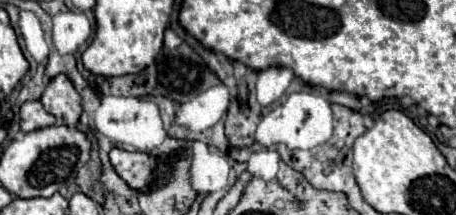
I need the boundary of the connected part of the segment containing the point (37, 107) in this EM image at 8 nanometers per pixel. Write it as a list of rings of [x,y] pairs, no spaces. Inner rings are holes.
[[[39,100],[25,102],[21,106],[19,116],[21,116],[19,126],[21,126],[23,132],[31,132],[31,130],[39,130],[39,128],[47,128],[47,126],[53,126],[55,124],[53,114],[45,112],[45,108],[43,108],[43,104]]]

